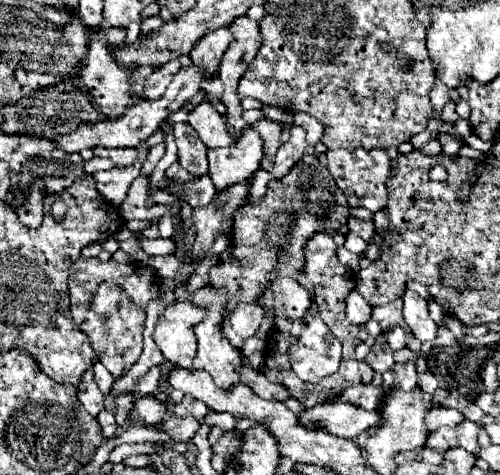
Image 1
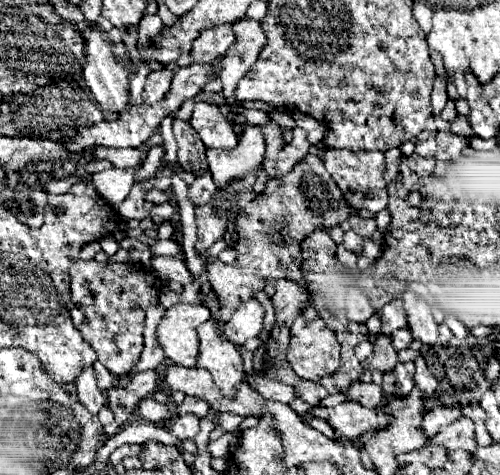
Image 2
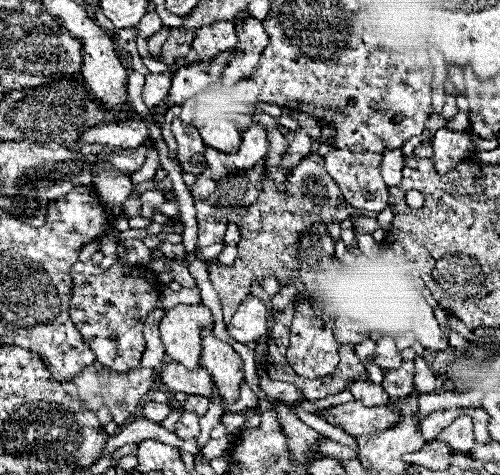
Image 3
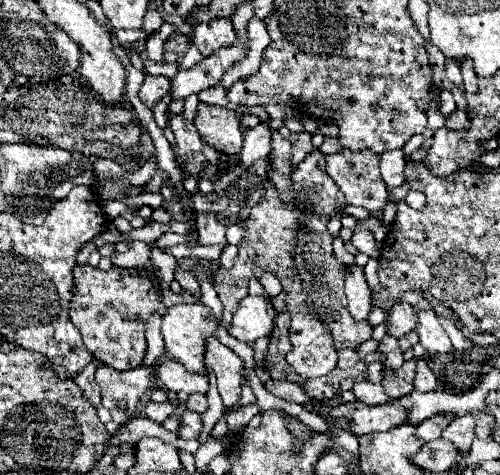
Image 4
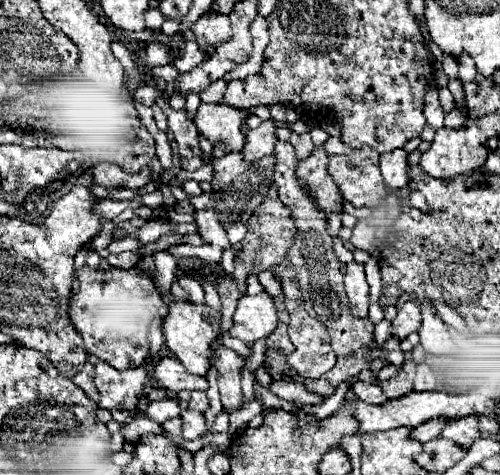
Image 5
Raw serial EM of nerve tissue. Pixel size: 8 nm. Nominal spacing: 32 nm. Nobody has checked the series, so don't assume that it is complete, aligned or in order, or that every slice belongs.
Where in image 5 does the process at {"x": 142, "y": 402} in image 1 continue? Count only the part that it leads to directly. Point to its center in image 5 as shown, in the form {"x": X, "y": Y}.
{"x": 160, "y": 412}

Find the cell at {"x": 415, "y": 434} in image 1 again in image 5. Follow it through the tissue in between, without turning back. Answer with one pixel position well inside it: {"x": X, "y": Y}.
{"x": 388, "y": 462}

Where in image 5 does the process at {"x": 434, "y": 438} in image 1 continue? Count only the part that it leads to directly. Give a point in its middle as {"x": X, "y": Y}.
{"x": 466, "y": 433}

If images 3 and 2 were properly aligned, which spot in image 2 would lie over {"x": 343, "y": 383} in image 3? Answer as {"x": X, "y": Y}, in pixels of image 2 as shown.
{"x": 343, "y": 383}

